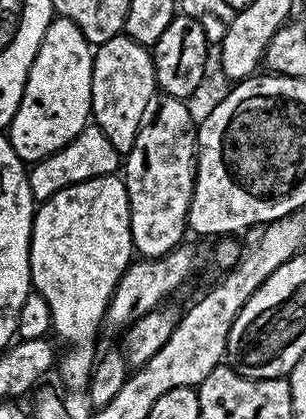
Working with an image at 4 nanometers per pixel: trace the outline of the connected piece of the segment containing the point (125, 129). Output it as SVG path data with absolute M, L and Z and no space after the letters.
M127 35L110 39L95 46L92 55L92 116L91 120L102 127L102 132L121 155L127 155L138 139L146 103L156 96L156 76L151 52Z

